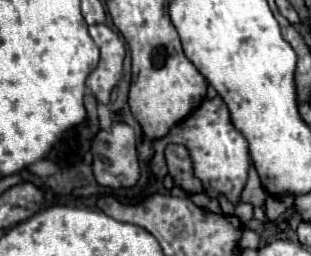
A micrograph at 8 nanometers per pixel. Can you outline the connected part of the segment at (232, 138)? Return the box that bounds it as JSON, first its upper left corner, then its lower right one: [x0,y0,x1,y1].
[154,96,250,204]

